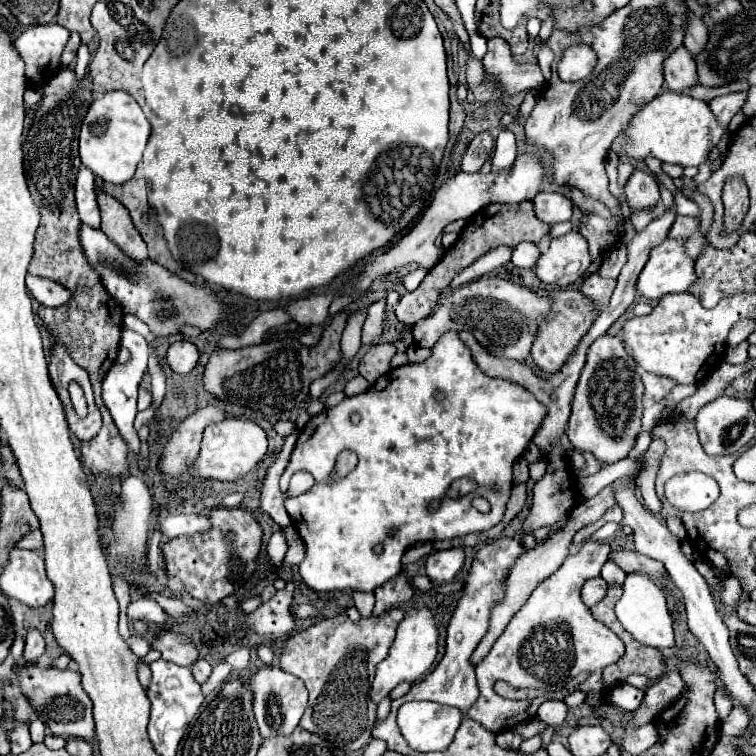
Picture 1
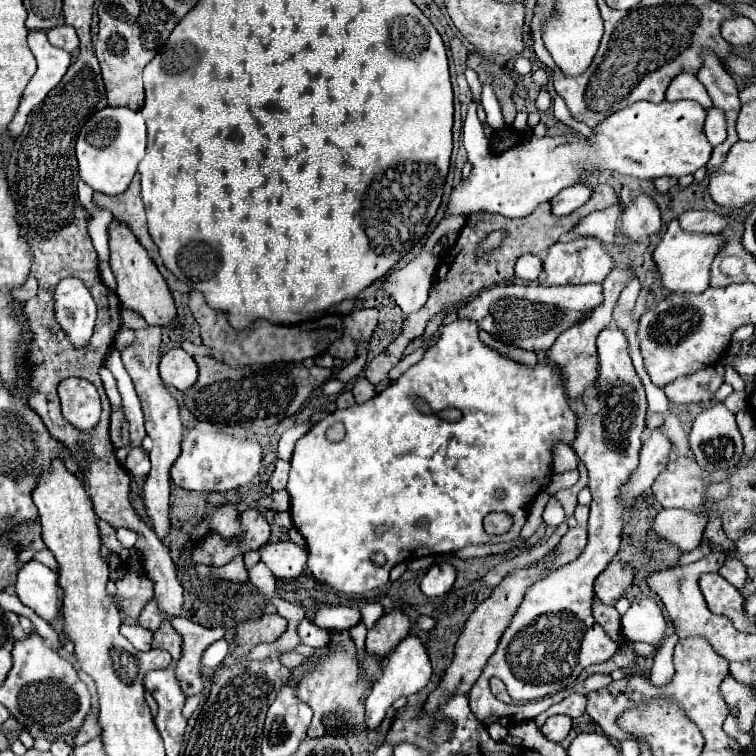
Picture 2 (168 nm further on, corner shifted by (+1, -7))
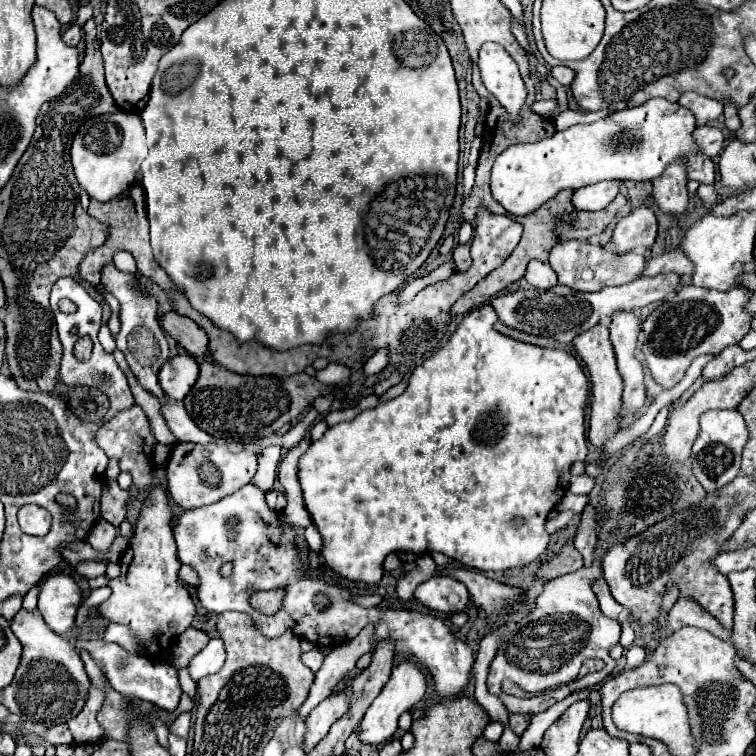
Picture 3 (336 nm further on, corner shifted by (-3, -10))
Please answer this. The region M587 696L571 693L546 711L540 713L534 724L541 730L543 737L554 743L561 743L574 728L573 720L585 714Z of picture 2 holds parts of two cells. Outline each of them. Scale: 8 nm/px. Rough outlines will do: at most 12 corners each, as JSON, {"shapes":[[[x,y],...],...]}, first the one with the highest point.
{"shapes":[[[571,693],[546,711],[534,724],[541,730],[548,717],[566,714],[576,720],[585,714],[587,696]],[[566,714],[548,717],[543,737],[561,743],[574,728]]]}

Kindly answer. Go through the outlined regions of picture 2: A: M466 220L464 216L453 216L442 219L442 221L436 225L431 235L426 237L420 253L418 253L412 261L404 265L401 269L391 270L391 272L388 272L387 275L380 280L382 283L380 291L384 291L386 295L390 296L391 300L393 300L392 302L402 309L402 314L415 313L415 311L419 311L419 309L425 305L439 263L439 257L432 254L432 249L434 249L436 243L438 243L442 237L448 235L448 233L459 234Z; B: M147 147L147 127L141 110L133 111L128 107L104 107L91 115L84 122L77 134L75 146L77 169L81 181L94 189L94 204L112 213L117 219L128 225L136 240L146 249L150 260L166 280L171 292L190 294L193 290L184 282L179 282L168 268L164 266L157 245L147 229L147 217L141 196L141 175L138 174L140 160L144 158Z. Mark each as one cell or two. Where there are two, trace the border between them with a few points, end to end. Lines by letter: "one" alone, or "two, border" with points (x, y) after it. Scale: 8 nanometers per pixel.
A: one
B: two, border (137, 172), (132, 177), (127, 188), (119, 194), (108, 195), (99, 191), (94, 192)

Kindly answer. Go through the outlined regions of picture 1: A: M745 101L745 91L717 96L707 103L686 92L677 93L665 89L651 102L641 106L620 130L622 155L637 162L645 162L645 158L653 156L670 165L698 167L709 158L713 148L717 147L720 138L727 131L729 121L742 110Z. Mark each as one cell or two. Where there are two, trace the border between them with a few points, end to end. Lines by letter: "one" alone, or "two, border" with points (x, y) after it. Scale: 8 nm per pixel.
A: two, border (708, 103), (708, 108), (716, 122), (726, 130)

